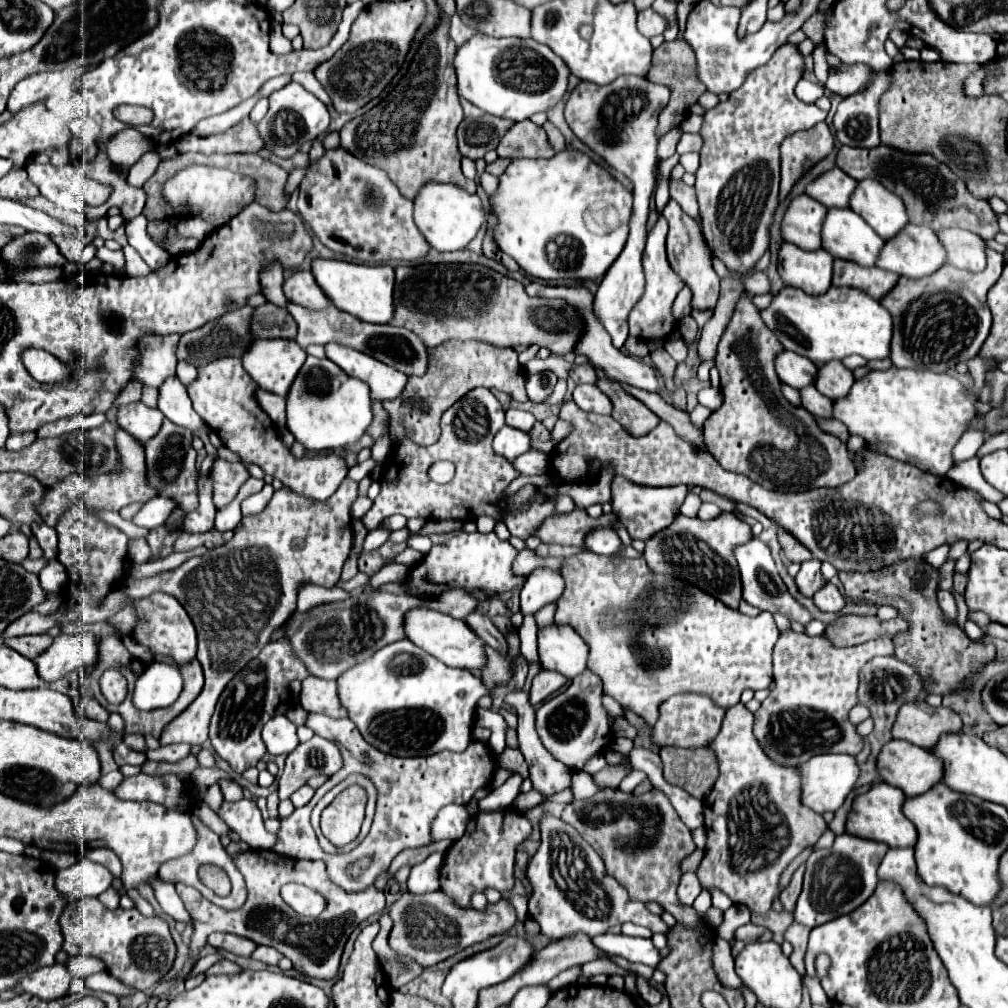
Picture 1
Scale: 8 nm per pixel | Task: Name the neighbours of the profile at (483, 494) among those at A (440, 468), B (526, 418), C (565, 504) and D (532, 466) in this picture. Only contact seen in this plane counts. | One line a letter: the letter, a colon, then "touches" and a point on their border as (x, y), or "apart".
A: touches (442, 482)
B: touches (504, 415)
C: touches (554, 505)
D: touches (513, 468)

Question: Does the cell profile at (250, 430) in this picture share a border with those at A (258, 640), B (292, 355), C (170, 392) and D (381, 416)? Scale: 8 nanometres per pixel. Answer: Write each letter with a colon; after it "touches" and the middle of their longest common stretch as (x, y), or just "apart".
A: touches (313, 500)
B: touches (248, 374)
C: touches (197, 412)
D: apart

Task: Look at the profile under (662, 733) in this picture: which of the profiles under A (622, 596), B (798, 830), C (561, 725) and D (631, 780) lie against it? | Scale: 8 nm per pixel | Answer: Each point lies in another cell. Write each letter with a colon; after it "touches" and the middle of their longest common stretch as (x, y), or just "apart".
A: touches (688, 695)
B: touches (718, 727)
C: apart
D: apart

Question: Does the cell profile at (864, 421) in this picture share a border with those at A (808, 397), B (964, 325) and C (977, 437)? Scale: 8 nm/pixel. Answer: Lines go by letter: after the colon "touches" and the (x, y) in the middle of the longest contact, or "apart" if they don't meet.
A: touches (833, 410)
B: touches (921, 369)
C: touches (956, 443)

